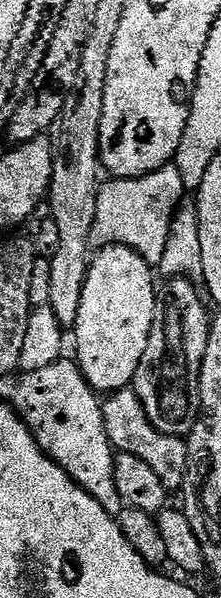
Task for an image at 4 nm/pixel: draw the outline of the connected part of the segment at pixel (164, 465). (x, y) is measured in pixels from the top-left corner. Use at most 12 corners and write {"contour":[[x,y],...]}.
{"contour":[[133,388],[107,393],[115,451],[140,456],[167,492],[186,482],[190,447],[154,427]]}

